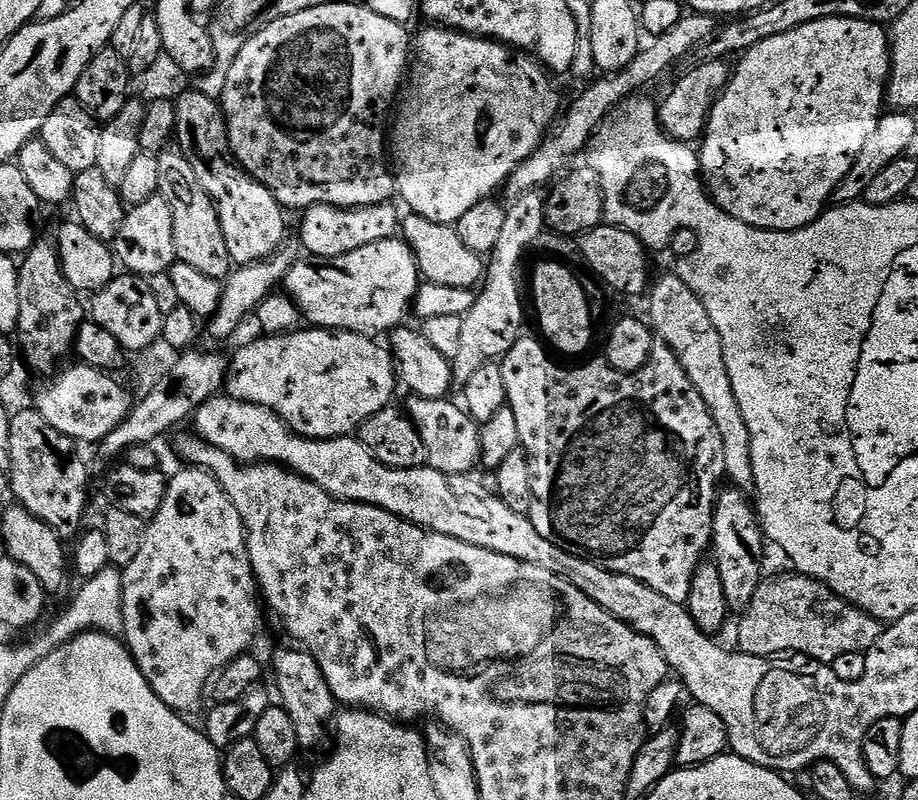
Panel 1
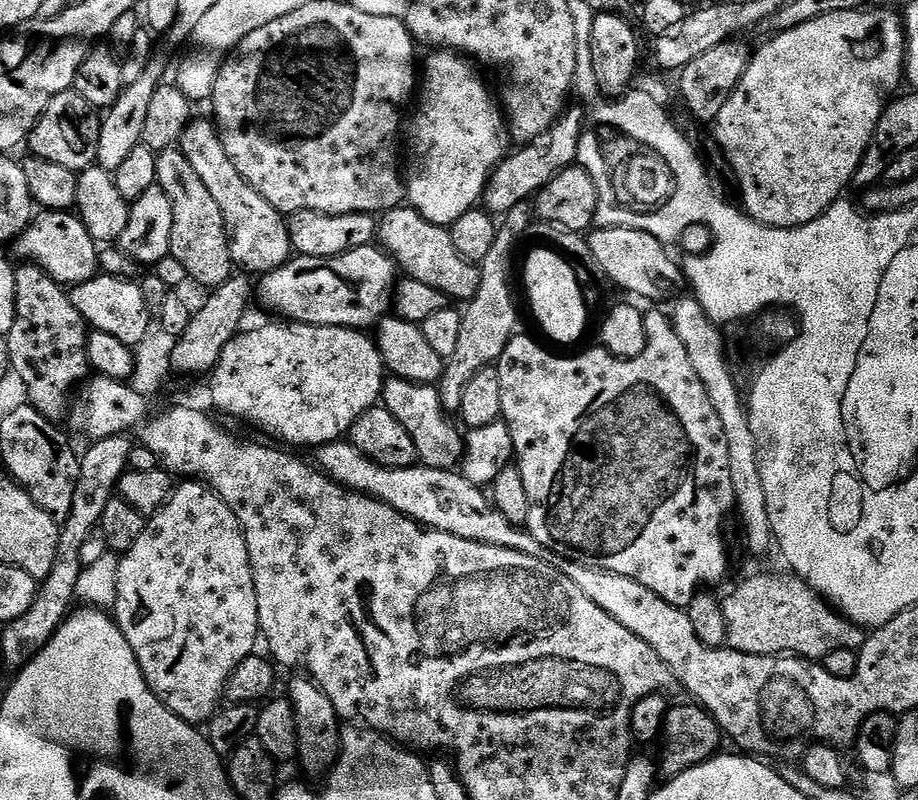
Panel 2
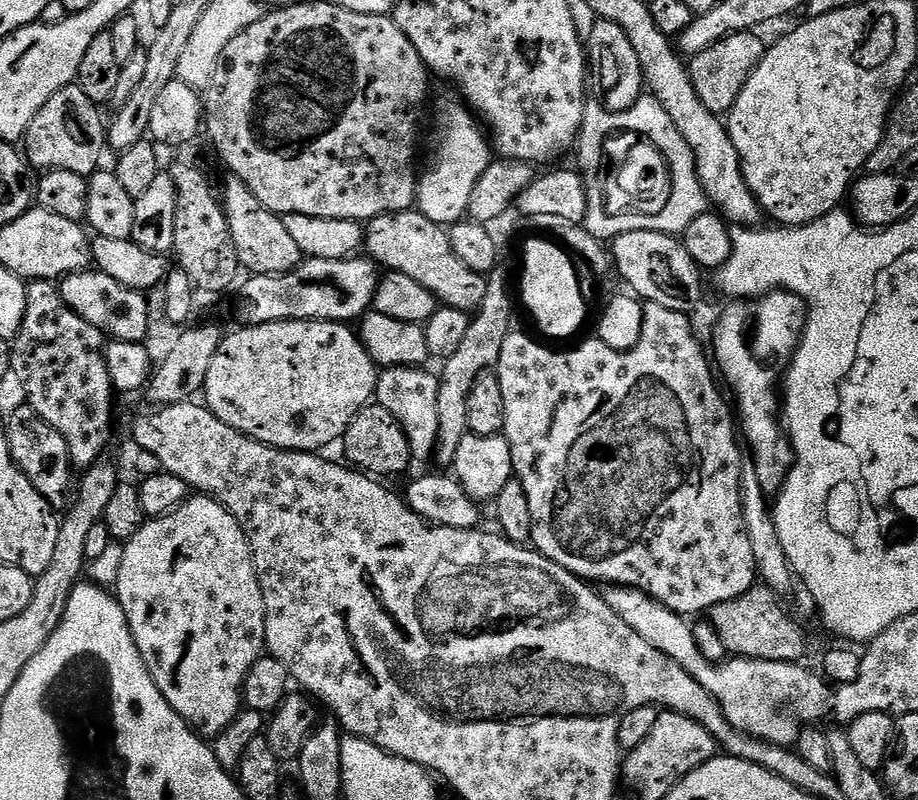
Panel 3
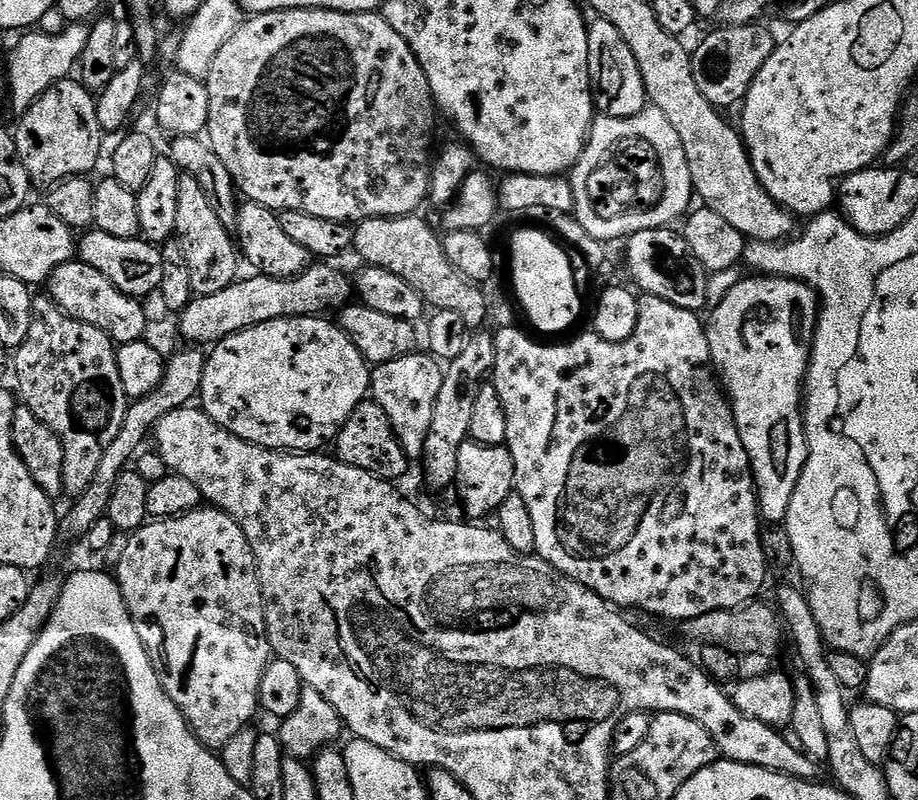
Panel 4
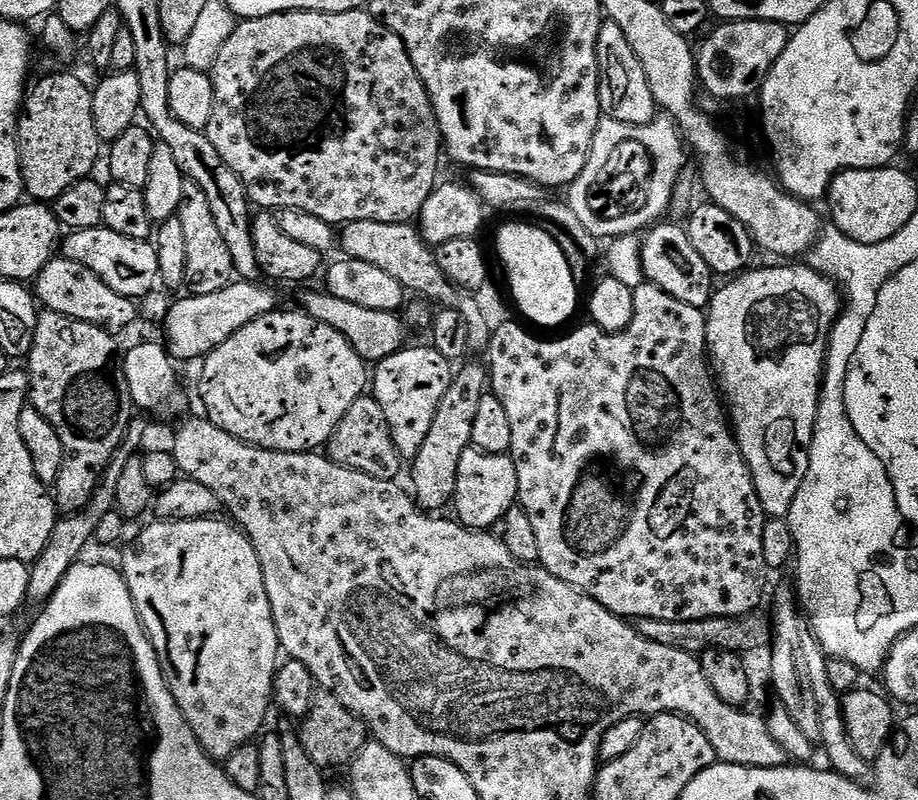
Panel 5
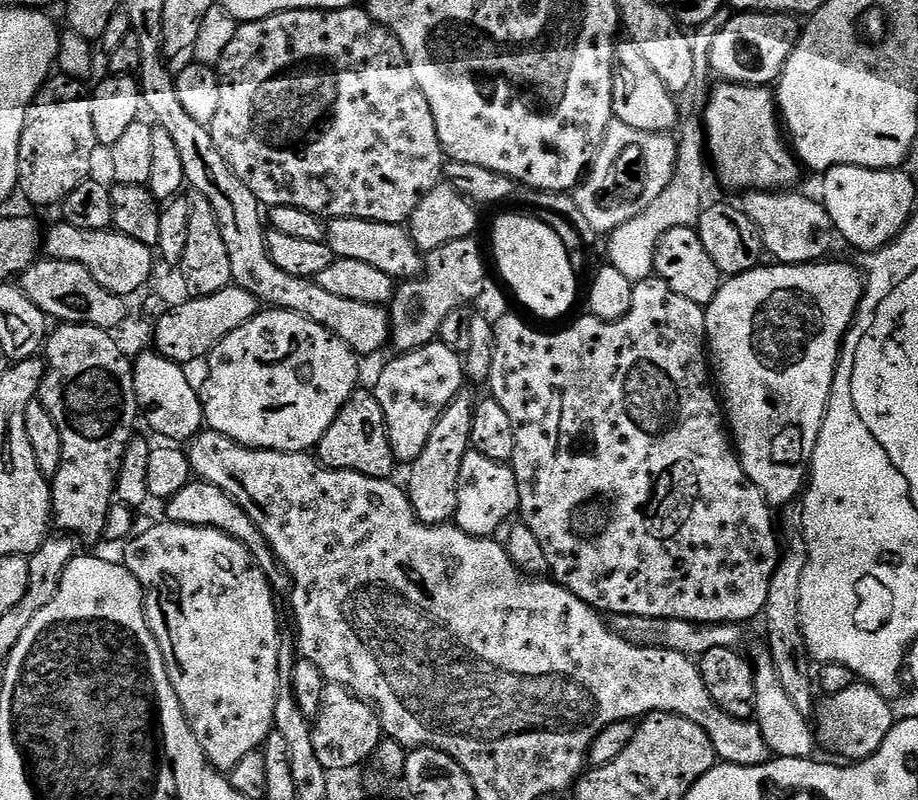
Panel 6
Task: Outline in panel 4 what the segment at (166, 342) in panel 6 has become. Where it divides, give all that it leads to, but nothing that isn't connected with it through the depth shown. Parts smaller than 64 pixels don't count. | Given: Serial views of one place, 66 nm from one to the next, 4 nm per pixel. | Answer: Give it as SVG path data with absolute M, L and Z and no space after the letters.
M313 263L294 278L270 278L252 274L249 280L237 279L235 284L218 290L218 294L196 296L179 313L179 335L192 346L215 346L230 334L287 316L315 316L348 307L354 296L354 284L344 272L331 263Z

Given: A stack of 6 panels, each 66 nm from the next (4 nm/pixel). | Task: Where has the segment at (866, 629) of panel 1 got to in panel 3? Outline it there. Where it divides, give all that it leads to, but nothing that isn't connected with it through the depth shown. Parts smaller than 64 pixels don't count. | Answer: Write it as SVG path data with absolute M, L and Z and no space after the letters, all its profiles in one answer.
M763 586L751 588L730 602L714 606L710 619L718 638L729 654L745 660L772 660L781 656L789 662L800 662L808 652L808 636L804 628L787 612L785 601Z

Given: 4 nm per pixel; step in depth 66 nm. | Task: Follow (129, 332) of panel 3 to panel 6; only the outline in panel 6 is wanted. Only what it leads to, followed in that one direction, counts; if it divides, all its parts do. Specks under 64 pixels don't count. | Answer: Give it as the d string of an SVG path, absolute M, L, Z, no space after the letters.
M37 259L19 277L18 286L38 310L60 324L89 324L104 332L112 332L130 313L129 306L124 305L127 304L125 297L106 290L106 286L102 286L102 282L78 262Z

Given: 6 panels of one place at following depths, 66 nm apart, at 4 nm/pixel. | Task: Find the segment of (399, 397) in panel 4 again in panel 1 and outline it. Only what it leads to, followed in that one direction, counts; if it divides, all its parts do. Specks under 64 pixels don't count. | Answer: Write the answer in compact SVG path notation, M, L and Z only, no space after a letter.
M409 395L407 397L408 399L408 405L406 405L406 411L410 419L412 420L414 426L418 430L419 437L422 438L423 445L426 446L426 454L428 455L428 463L427 467L433 468L434 470L438 470L442 474L446 474L447 476L466 476L469 475L473 470L472 467L477 467L478 464L478 441L480 439L480 425L476 423L476 421L472 420L470 418L470 414L468 412L465 412L463 407L459 403L456 404L454 401L452 401L452 398L445 398L442 400L439 400L438 398L424 398L422 396L413 396Z

